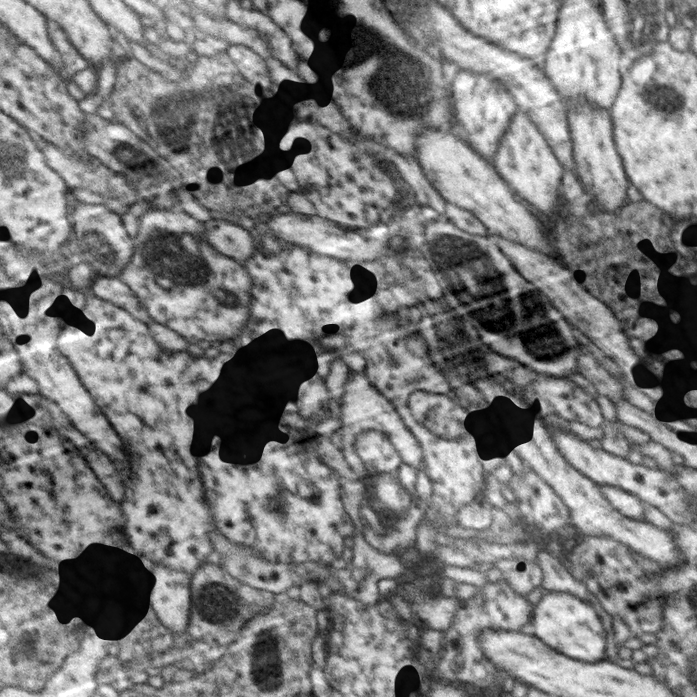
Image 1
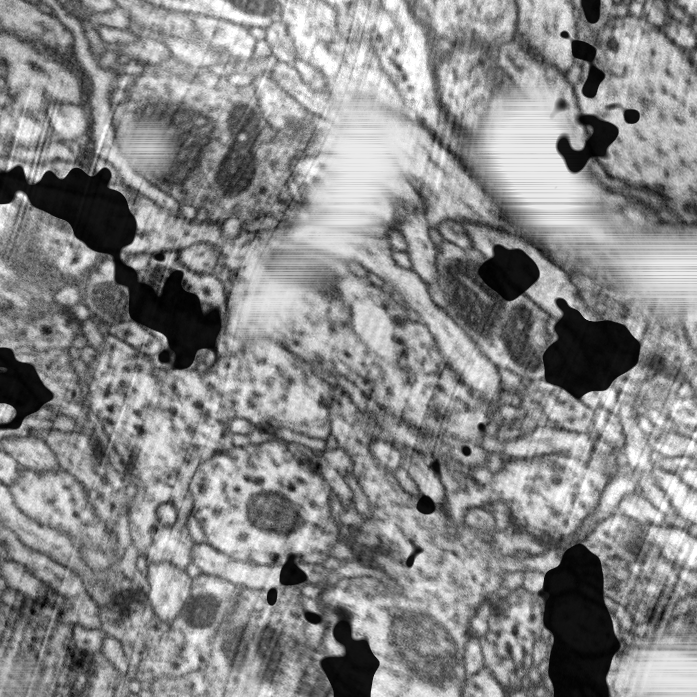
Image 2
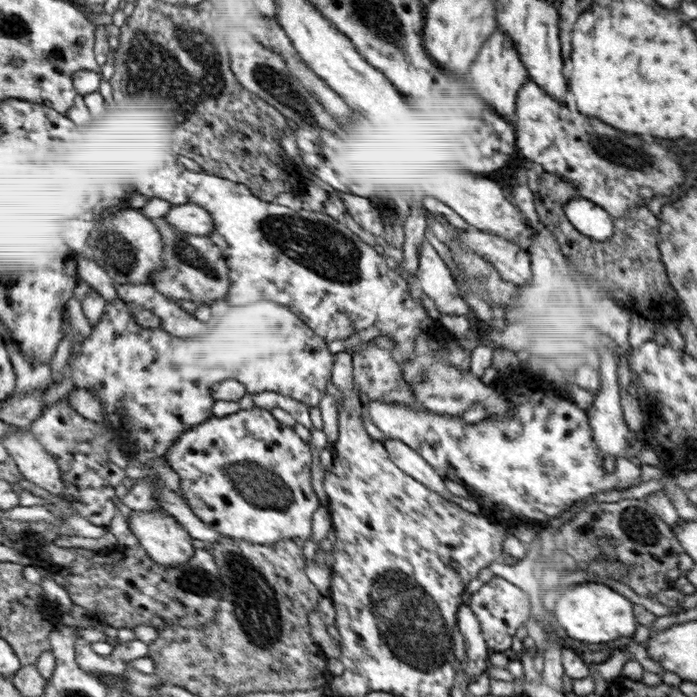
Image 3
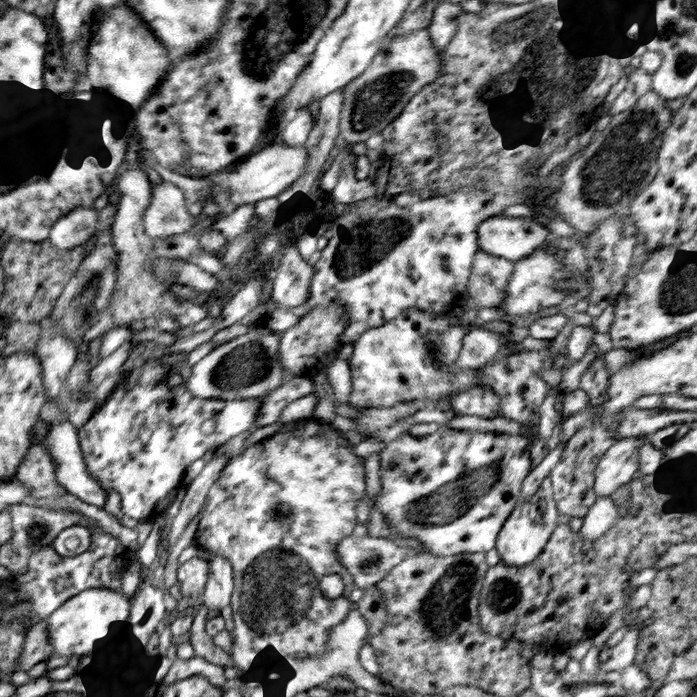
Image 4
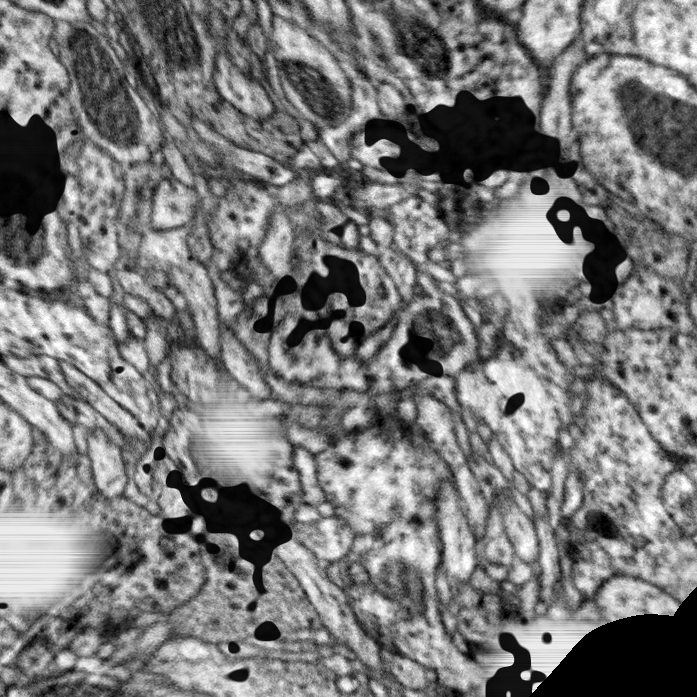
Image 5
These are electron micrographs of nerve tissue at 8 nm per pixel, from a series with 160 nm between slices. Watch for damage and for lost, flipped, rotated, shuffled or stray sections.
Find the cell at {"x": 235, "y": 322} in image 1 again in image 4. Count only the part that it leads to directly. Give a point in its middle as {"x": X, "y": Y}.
{"x": 487, "y": 273}

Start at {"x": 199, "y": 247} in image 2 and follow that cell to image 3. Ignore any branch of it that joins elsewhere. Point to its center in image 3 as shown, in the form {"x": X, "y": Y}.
{"x": 189, "y": 219}

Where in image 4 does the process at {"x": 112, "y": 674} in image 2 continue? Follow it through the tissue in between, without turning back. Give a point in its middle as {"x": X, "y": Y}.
{"x": 689, "y": 666}

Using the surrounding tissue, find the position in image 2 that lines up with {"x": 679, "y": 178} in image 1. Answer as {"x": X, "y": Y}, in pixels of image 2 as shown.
{"x": 659, "y": 175}

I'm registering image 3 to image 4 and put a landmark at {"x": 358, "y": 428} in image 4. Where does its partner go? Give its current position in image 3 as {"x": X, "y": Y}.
{"x": 316, "y": 423}

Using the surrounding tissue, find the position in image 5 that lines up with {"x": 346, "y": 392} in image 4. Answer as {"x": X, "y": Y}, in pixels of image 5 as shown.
{"x": 341, "y": 379}

